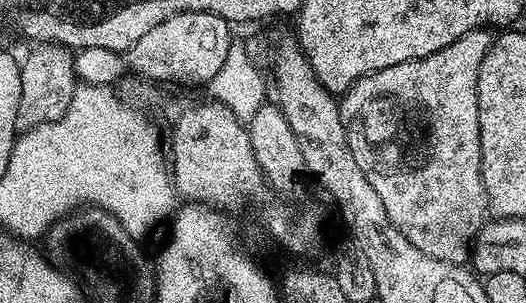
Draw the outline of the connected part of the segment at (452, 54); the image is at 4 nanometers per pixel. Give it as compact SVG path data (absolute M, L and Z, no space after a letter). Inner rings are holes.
M487 28L475 29L450 43L450 47L434 51L434 55L374 71L354 82L338 101L354 160L362 167L362 175L366 175L370 187L374 187L382 203L386 203L392 222L402 230L407 230L408 224L421 225L424 229L452 229L448 241L457 244L457 251L464 254L469 252L469 243L476 240L482 226L480 209L476 205L488 204L480 174L478 123L478 71L494 40L493 34L488 33L491 32ZM456 204L472 206L468 213L460 213Z

